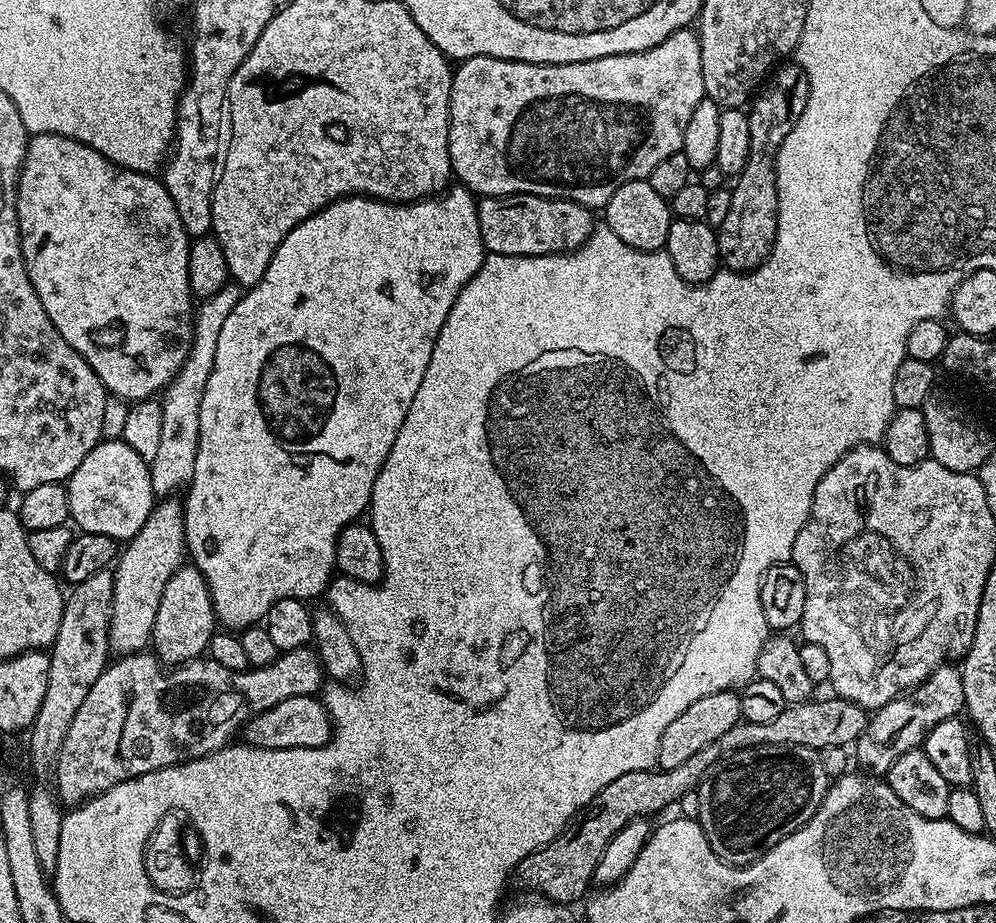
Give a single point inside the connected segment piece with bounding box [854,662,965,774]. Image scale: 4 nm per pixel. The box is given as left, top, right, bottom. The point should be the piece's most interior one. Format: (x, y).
(901, 725)

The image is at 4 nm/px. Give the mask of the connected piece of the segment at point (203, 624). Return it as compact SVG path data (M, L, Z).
M185 562L170 578L170 582L166 582L166 590L162 590L162 602L158 602L158 618L154 618L151 651L165 666L188 664L207 653L208 643L217 631L216 611L206 578L196 569L195 564Z

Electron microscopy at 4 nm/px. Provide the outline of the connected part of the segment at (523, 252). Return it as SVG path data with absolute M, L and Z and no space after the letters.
M485 196L476 209L482 242L494 256L553 256L559 252L573 252L588 241L594 227L593 209L573 200L549 196Z

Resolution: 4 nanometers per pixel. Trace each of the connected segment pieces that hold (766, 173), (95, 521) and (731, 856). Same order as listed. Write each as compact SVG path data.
M784 62L767 77L766 83L755 93L747 109L750 122L750 158L746 158L746 166L731 185L730 210L716 233L720 262L729 273L753 272L764 263L772 250L780 209L777 154L782 142L786 142L786 134L794 130L794 122L798 122L798 118L804 115L809 94L810 82L802 66L795 62Z
M101 439L100 443L94 446L94 450L90 450L86 458L82 458L82 466L74 470L72 477L66 481L66 487L68 489L68 515L71 523L80 532L106 534L113 536L118 542L127 542L134 534L138 534L138 530L142 530L146 518L154 507L149 461L140 457L124 439Z
M762 746L738 750L724 757L718 767L705 776L694 799L700 807L698 819L714 854L727 864L753 864L771 848L778 846L782 838L794 834L822 806L822 798L828 793L830 779L822 768L817 749L806 746Z

